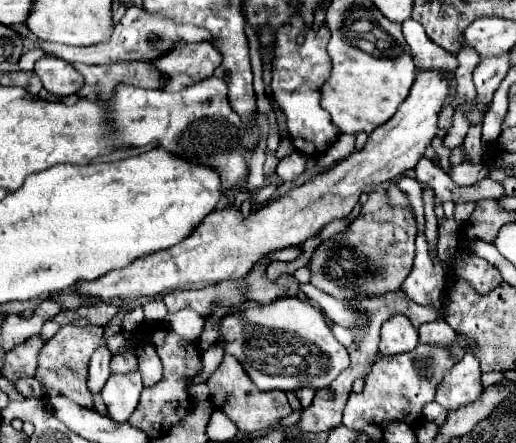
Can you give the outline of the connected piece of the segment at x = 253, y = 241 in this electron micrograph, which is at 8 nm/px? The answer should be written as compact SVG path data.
M422 68L410 90L410 96L404 100L390 122L370 134L362 150L352 152L336 166L316 174L288 194L270 200L262 208L252 210L248 216L244 216L238 206L224 206L212 212L204 224L184 242L178 242L168 250L136 258L136 262L128 264L126 268L110 270L92 282L78 280L74 284L74 294L80 298L96 300L90 304L108 302L112 298L130 302L140 296L156 296L176 288L186 288L188 284L218 284L222 280L244 278L264 256L282 248L300 246L308 238L316 236L328 222L346 218L362 192L368 192L374 186L400 176L404 170L414 168L430 142L436 138L438 114L450 96L448 86L450 72Z

